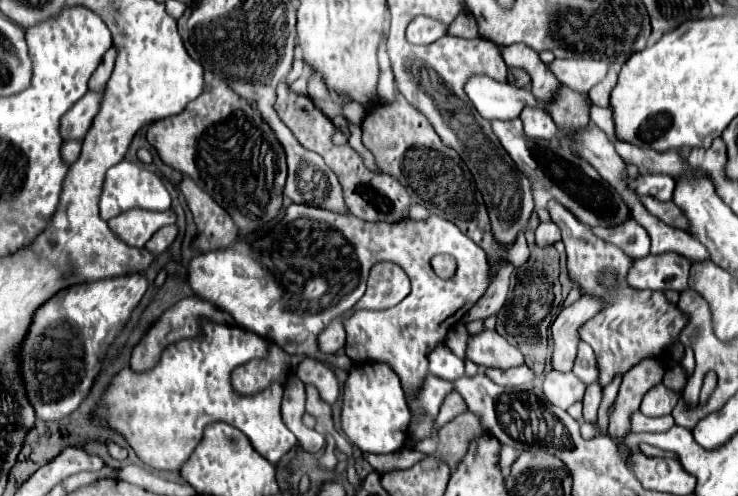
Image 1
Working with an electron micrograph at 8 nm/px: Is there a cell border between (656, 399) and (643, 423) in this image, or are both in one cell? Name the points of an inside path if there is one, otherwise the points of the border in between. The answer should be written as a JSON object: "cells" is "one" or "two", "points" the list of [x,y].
{"cells":"two","points":[[640,409],[641,412],[645,414],[645,416],[650,417],[671,415]]}

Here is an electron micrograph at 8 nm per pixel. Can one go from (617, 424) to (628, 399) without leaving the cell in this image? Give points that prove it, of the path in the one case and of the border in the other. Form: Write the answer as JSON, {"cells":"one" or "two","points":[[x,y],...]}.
{"cells":"one","points":[[620,411]]}

